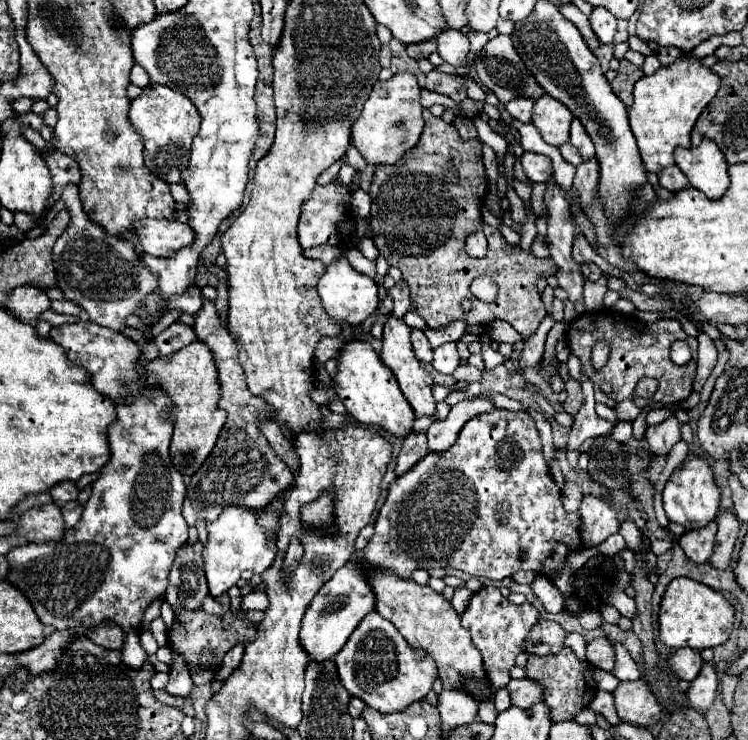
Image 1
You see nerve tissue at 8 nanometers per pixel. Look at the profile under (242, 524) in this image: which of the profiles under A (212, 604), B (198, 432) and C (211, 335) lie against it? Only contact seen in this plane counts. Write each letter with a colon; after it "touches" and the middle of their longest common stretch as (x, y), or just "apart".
A: touches (216, 596)
B: apart
C: touches (233, 505)

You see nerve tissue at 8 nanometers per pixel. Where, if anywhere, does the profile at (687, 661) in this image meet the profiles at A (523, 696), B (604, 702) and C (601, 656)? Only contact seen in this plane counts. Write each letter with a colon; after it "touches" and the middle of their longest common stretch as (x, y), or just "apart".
A: apart
B: apart
C: apart

